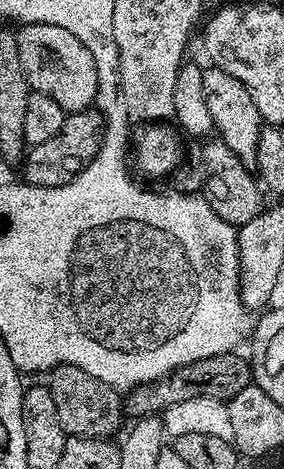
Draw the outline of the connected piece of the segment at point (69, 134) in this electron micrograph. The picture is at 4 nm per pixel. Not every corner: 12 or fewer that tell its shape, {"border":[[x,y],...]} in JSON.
{"border":[[99,111],[65,115],[27,149],[23,183],[70,182],[98,154]]}

